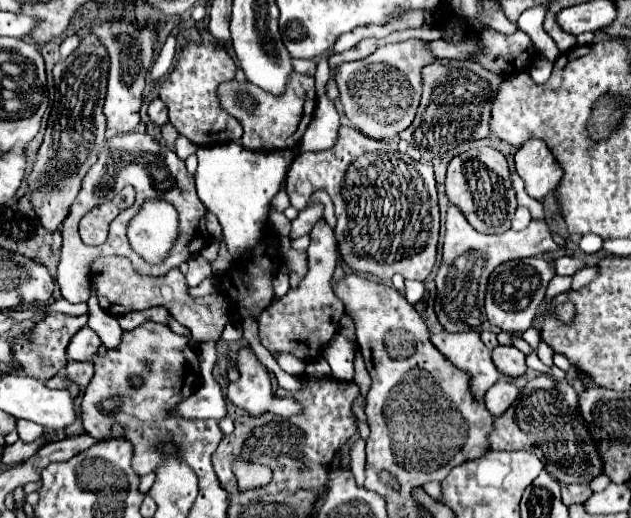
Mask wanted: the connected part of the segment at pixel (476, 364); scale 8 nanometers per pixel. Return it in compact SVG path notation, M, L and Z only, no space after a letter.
M438 333L430 337L432 345L454 363L456 369L462 369L470 377L470 393L476 401L484 397L484 393L500 379L496 371L490 349L480 341L480 333Z

